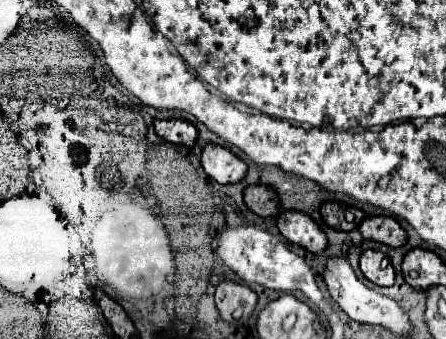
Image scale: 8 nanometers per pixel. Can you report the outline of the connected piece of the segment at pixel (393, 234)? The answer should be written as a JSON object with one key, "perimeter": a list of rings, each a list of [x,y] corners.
{"perimeter":[[[367,216],[363,224],[359,226],[359,232],[367,240],[383,242],[387,246],[403,246],[407,242],[405,230],[399,226],[399,222],[391,216]]]}

